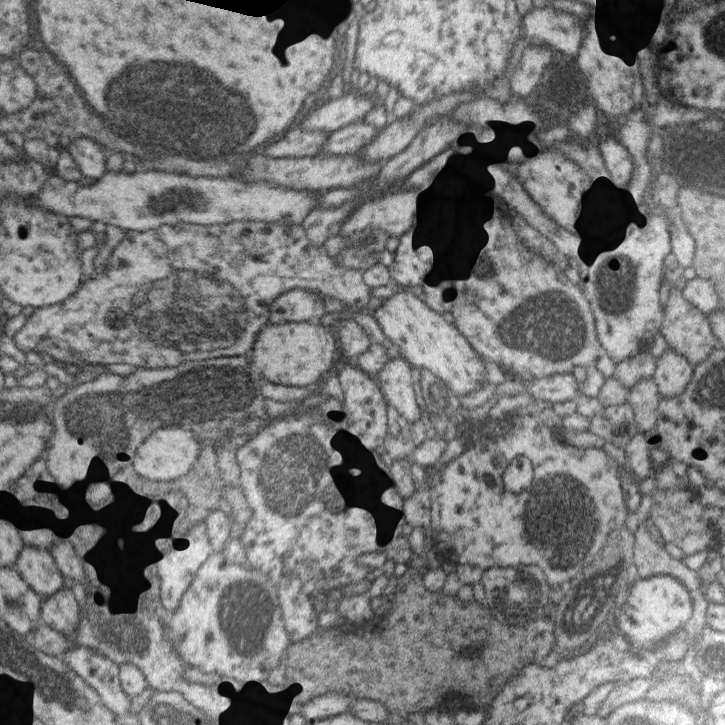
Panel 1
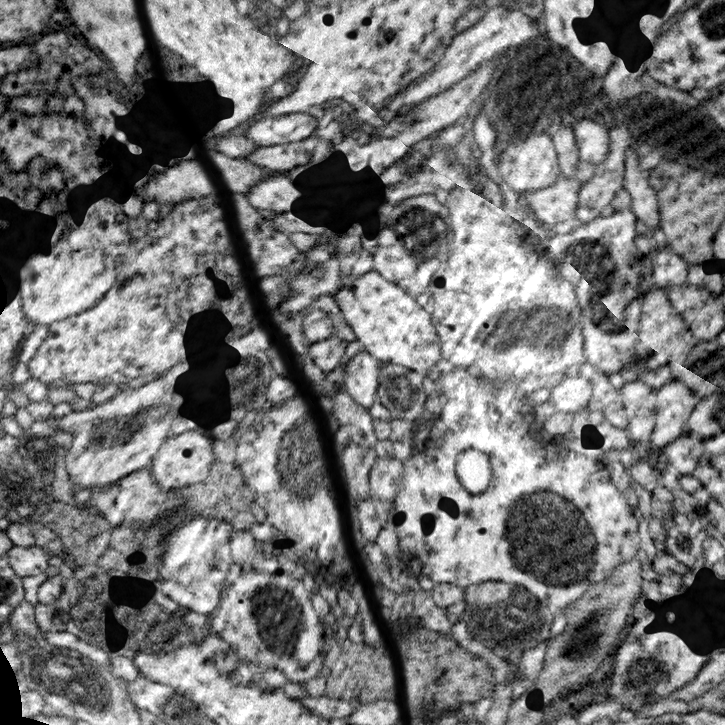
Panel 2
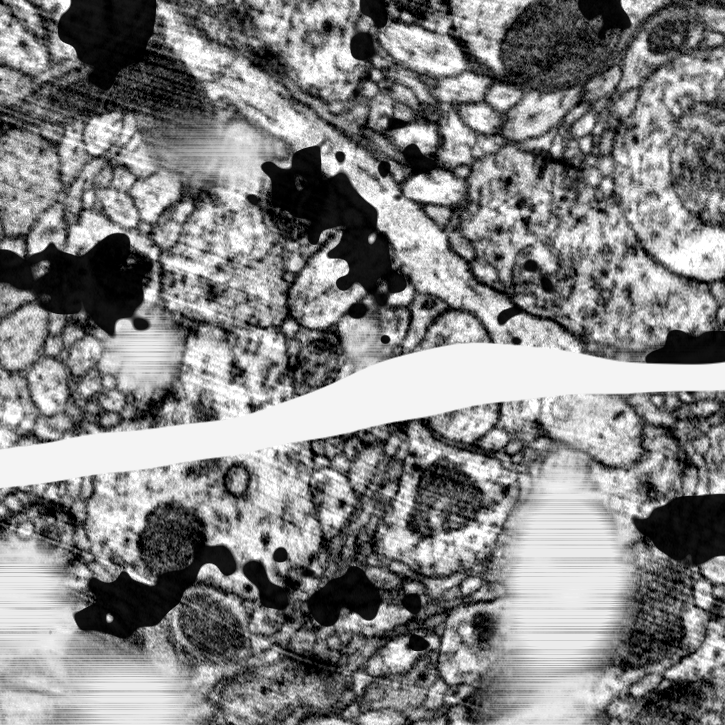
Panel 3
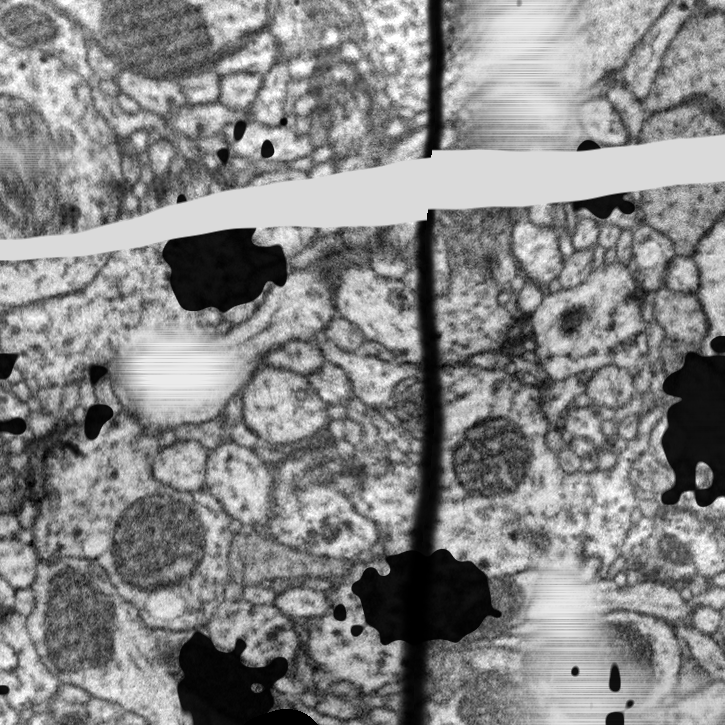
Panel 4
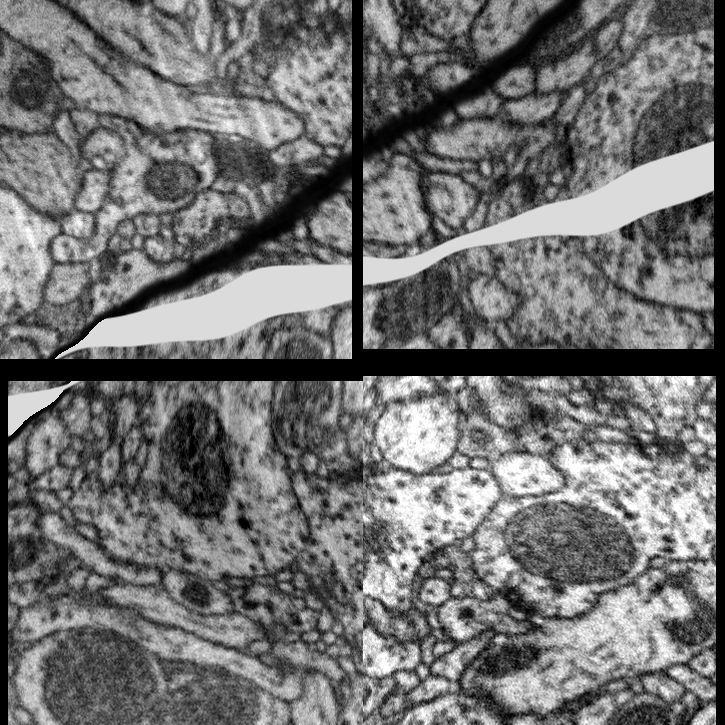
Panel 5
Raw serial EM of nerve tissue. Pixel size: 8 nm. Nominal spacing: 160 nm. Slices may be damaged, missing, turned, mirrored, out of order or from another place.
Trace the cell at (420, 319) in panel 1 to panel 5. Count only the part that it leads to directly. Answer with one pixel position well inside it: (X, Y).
(394, 212)

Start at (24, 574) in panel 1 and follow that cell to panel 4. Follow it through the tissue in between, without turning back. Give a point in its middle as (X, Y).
(17, 563)

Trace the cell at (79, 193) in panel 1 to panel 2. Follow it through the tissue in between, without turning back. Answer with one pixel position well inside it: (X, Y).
(190, 179)

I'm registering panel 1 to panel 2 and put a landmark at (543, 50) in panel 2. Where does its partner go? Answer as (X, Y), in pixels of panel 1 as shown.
(567, 60)

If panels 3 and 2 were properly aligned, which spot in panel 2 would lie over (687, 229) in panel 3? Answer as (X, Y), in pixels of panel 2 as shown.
(57, 275)

